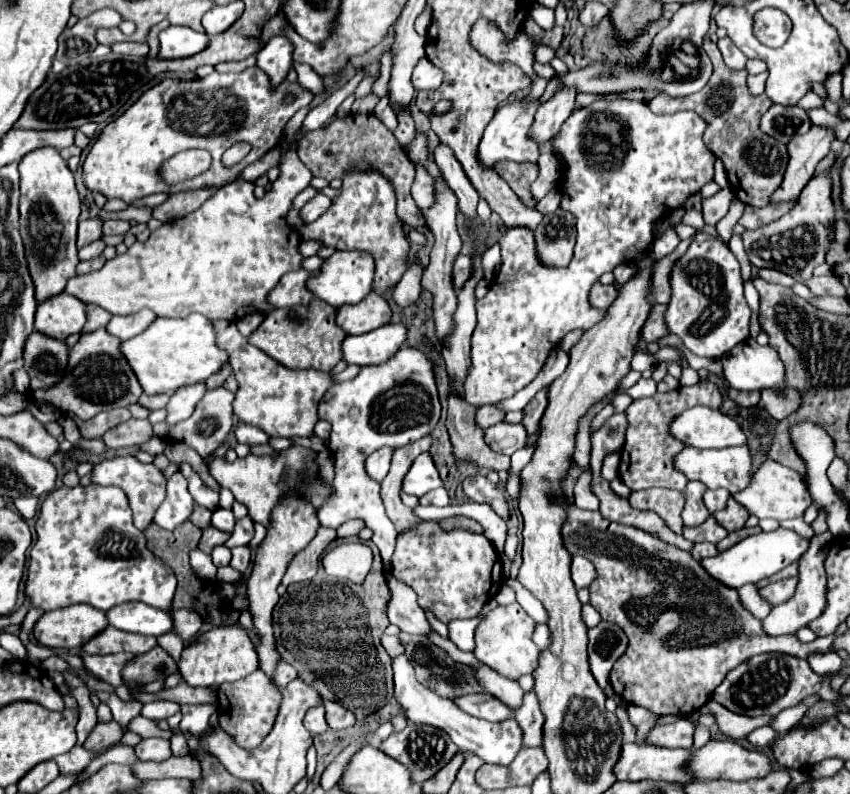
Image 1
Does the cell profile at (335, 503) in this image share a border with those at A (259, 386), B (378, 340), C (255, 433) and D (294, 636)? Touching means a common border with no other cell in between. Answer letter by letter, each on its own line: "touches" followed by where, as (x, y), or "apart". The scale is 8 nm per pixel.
A: touches (320, 400)
B: touches (383, 361)
C: apart
D: touches (380, 557)

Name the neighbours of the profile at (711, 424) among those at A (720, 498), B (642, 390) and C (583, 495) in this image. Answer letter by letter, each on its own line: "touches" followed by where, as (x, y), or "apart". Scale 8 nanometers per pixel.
A: apart
B: apart
C: apart

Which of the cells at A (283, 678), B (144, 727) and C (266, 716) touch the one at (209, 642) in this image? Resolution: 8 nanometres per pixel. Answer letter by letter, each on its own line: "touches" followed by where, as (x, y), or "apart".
A: apart
B: apart
C: touches (237, 679)

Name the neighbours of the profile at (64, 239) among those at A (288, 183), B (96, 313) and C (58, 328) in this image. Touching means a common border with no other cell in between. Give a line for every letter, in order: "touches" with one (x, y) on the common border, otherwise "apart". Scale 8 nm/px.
A: touches (67, 281)
B: apart
C: touches (50, 297)

